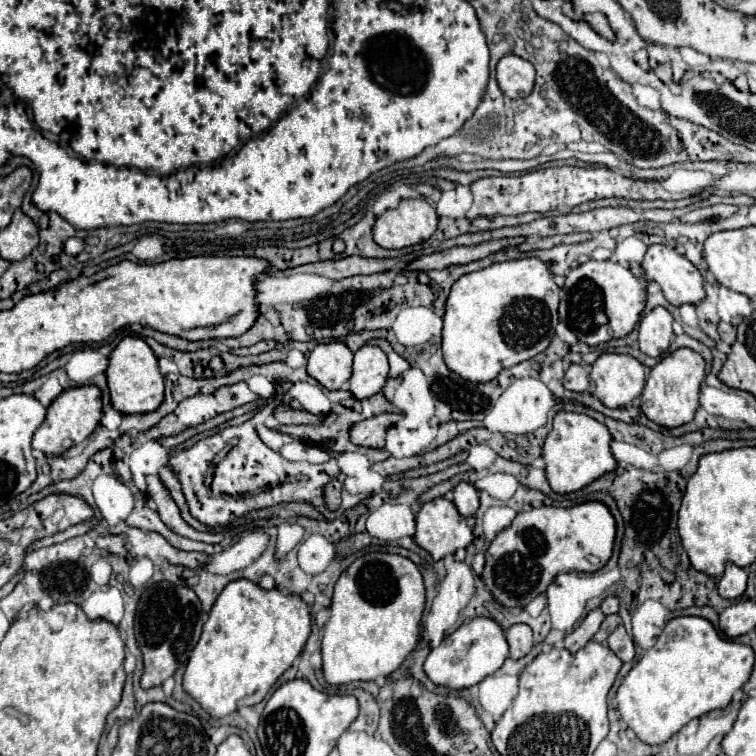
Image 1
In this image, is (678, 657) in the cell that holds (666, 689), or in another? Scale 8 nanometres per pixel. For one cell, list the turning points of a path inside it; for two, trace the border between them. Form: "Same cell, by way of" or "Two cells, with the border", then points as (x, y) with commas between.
Same cell, by way of (673, 675)

